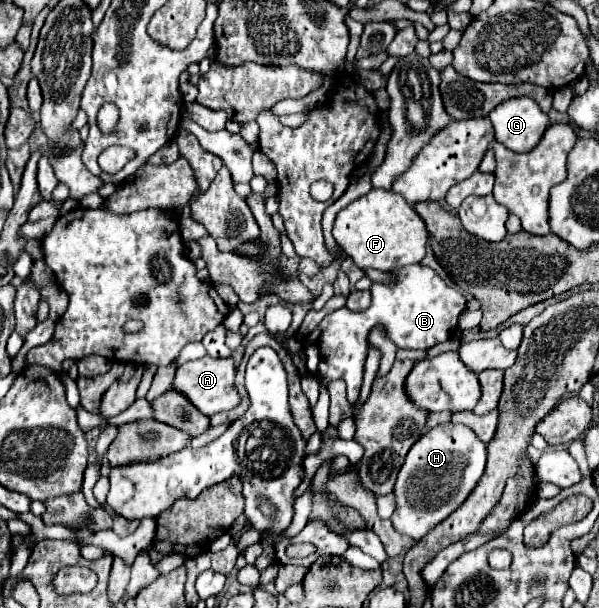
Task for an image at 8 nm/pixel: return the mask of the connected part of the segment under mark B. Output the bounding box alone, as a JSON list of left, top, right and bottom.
[302,264,466,404]

